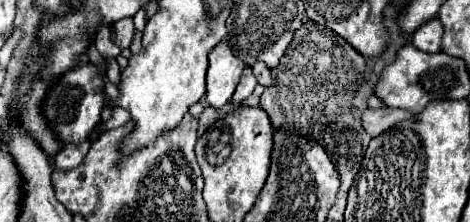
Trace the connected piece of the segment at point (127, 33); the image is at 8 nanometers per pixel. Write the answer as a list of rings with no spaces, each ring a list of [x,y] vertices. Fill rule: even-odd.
[[[133,18],[119,20],[119,22],[115,22],[115,24],[113,24],[113,28],[111,28],[111,38],[113,38],[113,42],[115,42],[119,48],[123,48],[123,50],[131,46],[133,36],[135,36]]]

